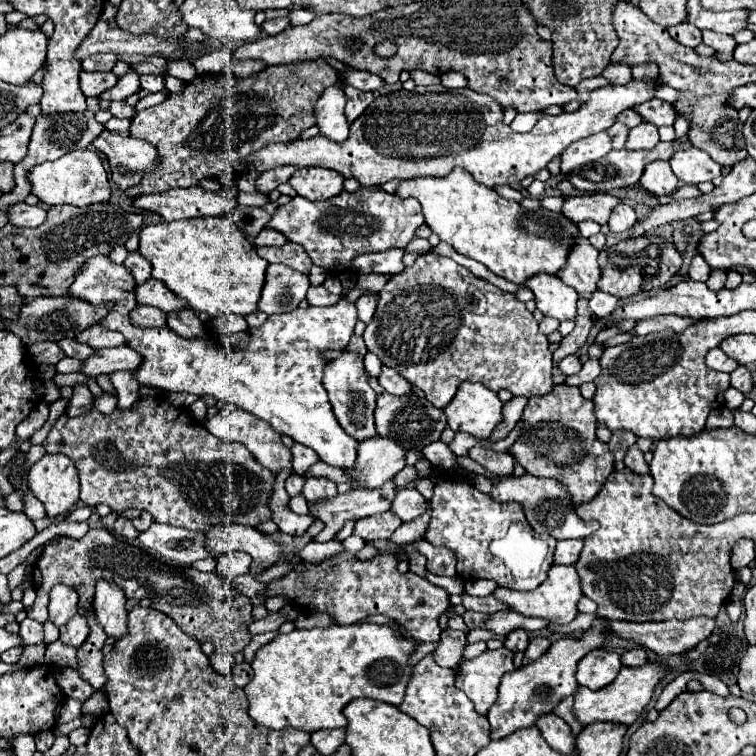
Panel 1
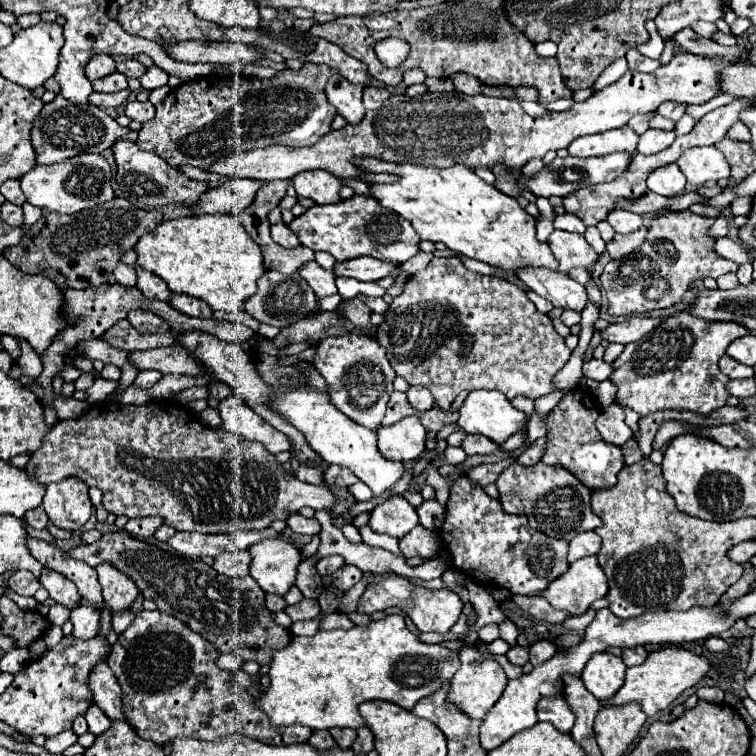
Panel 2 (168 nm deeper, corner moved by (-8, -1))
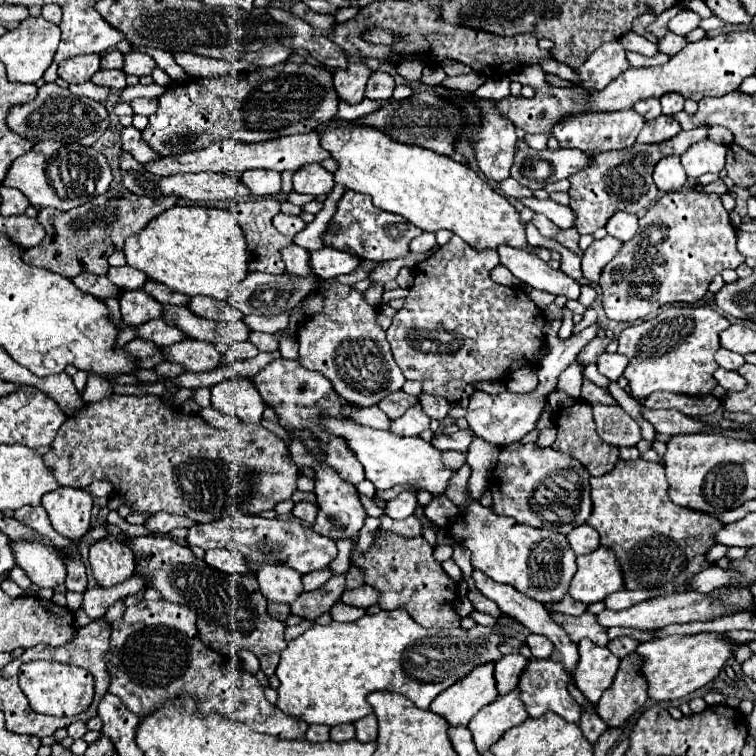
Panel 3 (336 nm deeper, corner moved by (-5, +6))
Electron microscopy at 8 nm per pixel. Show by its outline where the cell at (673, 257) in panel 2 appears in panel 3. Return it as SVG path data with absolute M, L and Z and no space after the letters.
M690 186L676 192L666 192L640 218L636 236L626 242L602 270L600 288L604 312L612 320L632 322L654 314L664 304L696 302L708 292L708 284L716 274L726 268L738 268L742 262L744 256L736 250L736 230L730 226L728 212L716 194L700 194Z

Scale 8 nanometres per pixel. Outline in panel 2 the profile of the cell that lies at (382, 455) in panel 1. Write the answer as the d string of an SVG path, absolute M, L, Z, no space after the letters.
M417 415L401 419L401 423L393 423L393 427L379 427L379 451L393 461L411 461L417 459L425 451L425 427L417 419Z

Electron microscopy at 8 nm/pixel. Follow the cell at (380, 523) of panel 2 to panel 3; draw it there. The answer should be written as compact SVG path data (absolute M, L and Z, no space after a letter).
M402 492L396 498L392 498L392 500L386 502L384 514L390 516L392 520L404 520L404 518L408 518L408 516L414 514L416 502L418 502L416 500L416 492Z

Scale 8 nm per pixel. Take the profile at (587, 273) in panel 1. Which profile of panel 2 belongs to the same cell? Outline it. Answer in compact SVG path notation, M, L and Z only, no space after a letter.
M553 231L549 235L549 247L559 263L559 271L567 273L571 267L591 267L599 259L599 255L591 249L583 235L567 233L567 231Z

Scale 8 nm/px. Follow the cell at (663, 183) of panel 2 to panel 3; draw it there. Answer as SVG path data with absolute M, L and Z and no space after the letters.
M668 156L662 158L656 168L654 168L654 182L658 186L660 192L672 192L672 190L680 190L688 178L686 172L680 166L680 158L678 156Z

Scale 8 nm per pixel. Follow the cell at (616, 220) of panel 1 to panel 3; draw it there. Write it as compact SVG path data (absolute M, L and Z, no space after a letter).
M624 210L616 212L608 220L606 230L608 230L608 234L612 234L612 236L624 240L624 242L628 242L628 240L634 238L634 234L638 230L638 218L636 218L636 214L630 214L630 212L624 212Z

